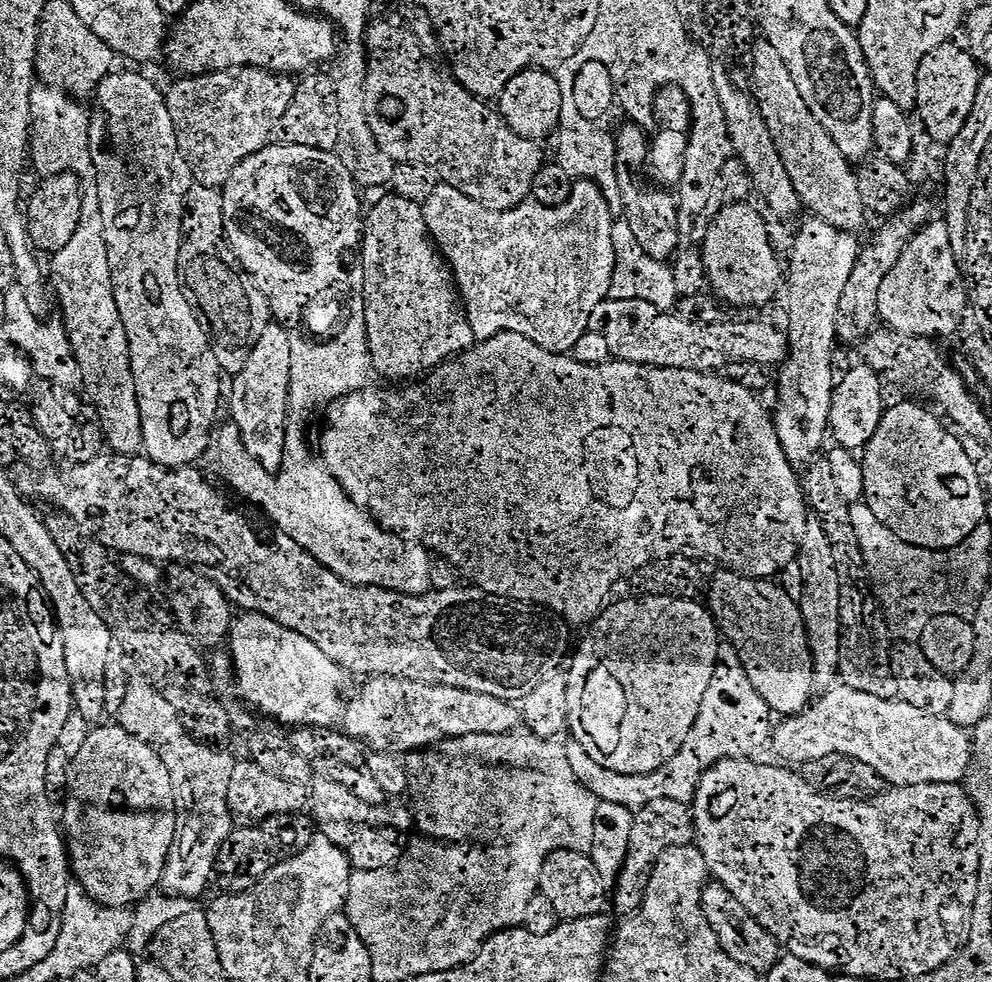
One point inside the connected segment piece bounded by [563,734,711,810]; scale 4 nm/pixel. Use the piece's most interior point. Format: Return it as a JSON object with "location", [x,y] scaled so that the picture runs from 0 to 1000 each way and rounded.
{"location":[683,793]}

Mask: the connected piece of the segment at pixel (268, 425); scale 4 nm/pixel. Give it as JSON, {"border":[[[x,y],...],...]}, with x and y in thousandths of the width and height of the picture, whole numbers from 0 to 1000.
{"border":[[[273,329],[264,336],[264,344],[256,348],[248,373],[233,388],[234,424],[233,431],[240,434],[244,450],[268,480],[279,482],[286,469],[288,438],[290,437],[290,406],[292,405],[292,360],[296,342],[285,330]]]}

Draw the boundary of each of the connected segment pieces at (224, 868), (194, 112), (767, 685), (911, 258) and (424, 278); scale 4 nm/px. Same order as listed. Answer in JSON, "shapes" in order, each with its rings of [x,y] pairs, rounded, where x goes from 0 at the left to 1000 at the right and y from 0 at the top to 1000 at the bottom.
{"shapes":[[[[296,827],[269,831],[267,835],[239,842],[230,850],[230,855],[218,871],[217,903],[222,903],[222,906],[230,910],[252,906],[278,880],[283,880],[308,866],[316,850],[316,836],[309,830]]],[[[229,69],[226,73],[205,73],[202,77],[185,77],[178,81],[181,81],[178,86],[167,90],[167,101],[181,156],[188,161],[197,186],[221,192],[225,192],[243,165],[270,150],[284,116],[288,116],[292,108],[292,100],[296,100],[299,87],[293,76],[267,69]]],[[[726,580],[723,584],[719,591],[717,588],[712,599],[712,608],[714,607],[712,618],[721,629],[727,649],[738,656],[744,670],[748,670],[748,678],[756,690],[756,696],[760,699],[760,703],[764,703],[764,707],[768,707],[775,723],[786,731],[802,729],[819,716],[821,712],[819,701],[824,700],[817,654],[803,608],[797,607],[792,600],[785,599],[782,593],[774,589],[749,587],[733,580]]],[[[916,244],[905,263],[905,271],[893,279],[885,299],[887,326],[902,338],[918,342],[949,344],[960,342],[968,334],[968,325],[978,314],[978,293],[970,271],[946,271],[946,265],[921,261],[921,246]]],[[[391,198],[388,204],[383,204],[375,212],[375,217],[370,217],[365,228],[365,258],[367,257],[367,323],[369,324],[369,340],[371,341],[371,362],[375,365],[375,374],[381,380],[384,379],[391,389],[411,389],[424,381],[461,364],[466,358],[471,358],[473,354],[481,349],[478,344],[478,336],[474,336],[472,322],[468,319],[465,307],[462,304],[461,294],[458,292],[458,282],[448,264],[444,260],[441,252],[431,239],[427,213],[422,208],[413,206],[409,202],[398,198]]]]}

